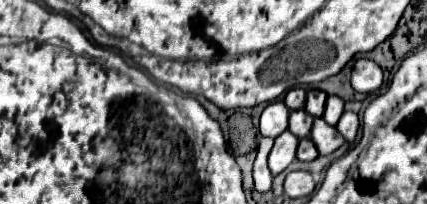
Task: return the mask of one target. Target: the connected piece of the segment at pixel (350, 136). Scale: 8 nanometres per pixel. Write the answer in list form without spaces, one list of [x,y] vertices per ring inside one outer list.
[[[345,112],[337,124],[337,130],[339,134],[347,140],[347,142],[353,142],[355,136],[357,136],[357,130],[359,130],[359,118],[355,112]]]

